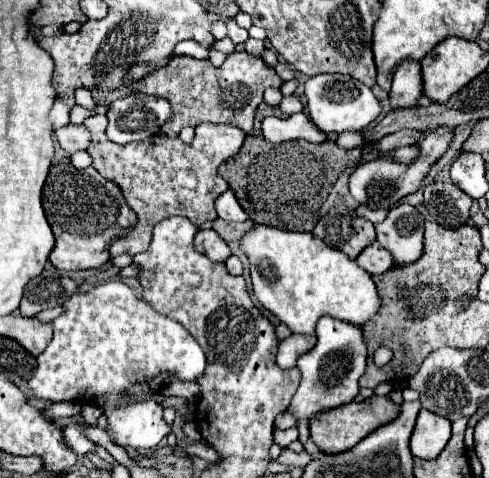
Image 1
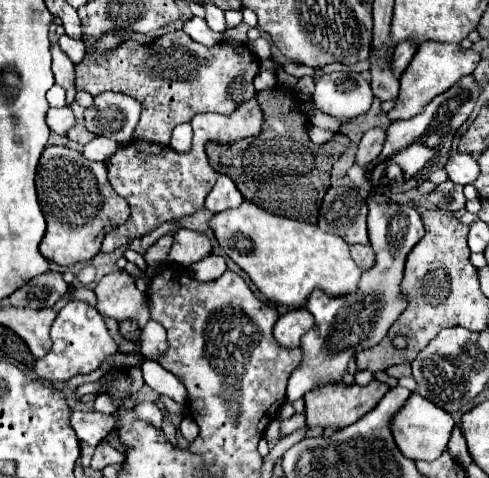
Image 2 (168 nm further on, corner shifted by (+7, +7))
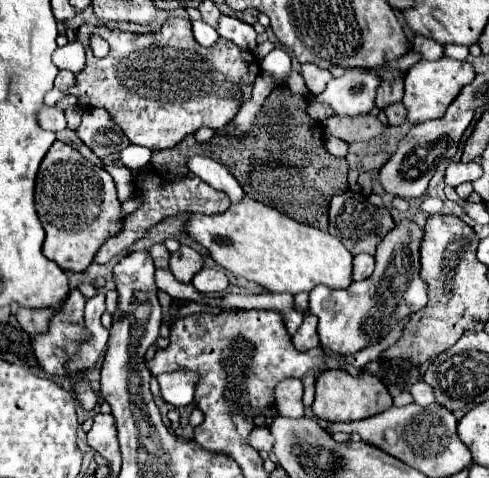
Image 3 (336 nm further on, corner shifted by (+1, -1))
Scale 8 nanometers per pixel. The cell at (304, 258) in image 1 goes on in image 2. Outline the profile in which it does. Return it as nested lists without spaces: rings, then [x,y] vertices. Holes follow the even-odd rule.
[[[244,200],[238,208],[214,214],[208,226],[224,254],[248,274],[268,300],[298,306],[308,300],[314,288],[330,296],[342,296],[358,288],[362,270],[350,258],[348,244],[340,236],[320,230],[316,224],[276,216]]]

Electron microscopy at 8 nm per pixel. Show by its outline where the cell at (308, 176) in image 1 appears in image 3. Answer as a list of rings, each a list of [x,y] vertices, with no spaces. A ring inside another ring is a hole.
[[[276,86],[270,92],[248,136],[240,140],[214,136],[210,142],[198,142],[190,134],[174,148],[152,152],[152,166],[162,176],[180,178],[186,174],[186,160],[196,154],[210,156],[224,164],[250,198],[276,208],[296,222],[304,222],[320,230],[328,230],[330,198],[348,190],[348,162],[326,152],[322,124],[308,116],[306,98],[292,94],[288,86]]]

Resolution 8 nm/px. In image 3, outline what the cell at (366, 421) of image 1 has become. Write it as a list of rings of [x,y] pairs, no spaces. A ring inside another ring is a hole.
[[[326,370],[316,378],[316,400],[312,404],[312,412],[328,422],[352,422],[364,420],[378,412],[384,412],[392,406],[392,396],[386,386],[370,374],[350,376],[344,370]]]

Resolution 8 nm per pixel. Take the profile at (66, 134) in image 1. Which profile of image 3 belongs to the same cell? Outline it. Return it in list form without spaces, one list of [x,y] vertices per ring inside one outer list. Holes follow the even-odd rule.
[[[44,106],[40,110],[40,116],[38,116],[38,122],[44,130],[50,130],[50,132],[60,132],[66,128],[66,116],[60,108],[50,108],[50,106]]]

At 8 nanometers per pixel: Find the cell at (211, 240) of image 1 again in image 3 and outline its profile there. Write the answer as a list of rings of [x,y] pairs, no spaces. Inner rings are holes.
[[[180,246],[180,250],[170,256],[170,272],[178,282],[184,284],[188,284],[192,276],[202,270],[202,266],[204,266],[204,256],[190,246]]]

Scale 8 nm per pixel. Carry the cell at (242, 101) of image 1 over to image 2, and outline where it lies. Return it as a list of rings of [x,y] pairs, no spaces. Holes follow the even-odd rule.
[[[174,30],[146,46],[126,40],[100,58],[92,54],[94,50],[86,52],[82,62],[76,64],[76,90],[92,96],[110,90],[136,98],[144,108],[132,140],[168,146],[174,126],[190,122],[192,116],[200,112],[232,114],[242,102],[256,94],[252,80],[260,64],[248,46],[218,42],[208,48],[190,40],[182,30]]]

